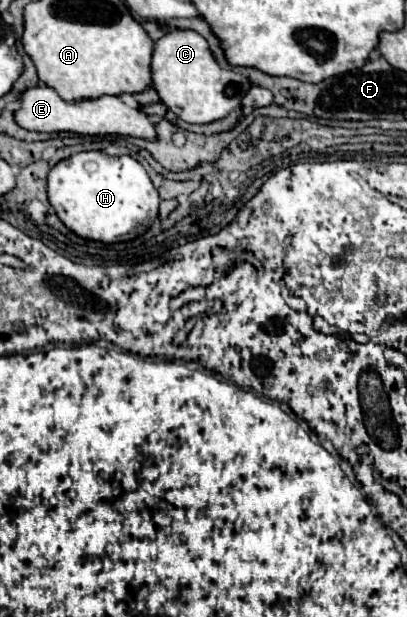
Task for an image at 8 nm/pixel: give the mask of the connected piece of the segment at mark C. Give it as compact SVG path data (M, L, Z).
M169 31L159 41L155 41L155 51L151 57L151 87L159 93L161 103L171 109L179 119L187 123L211 123L223 119L233 109L239 109L241 97L251 87L249 79L241 73L221 69L209 51L209 43L195 31Z

